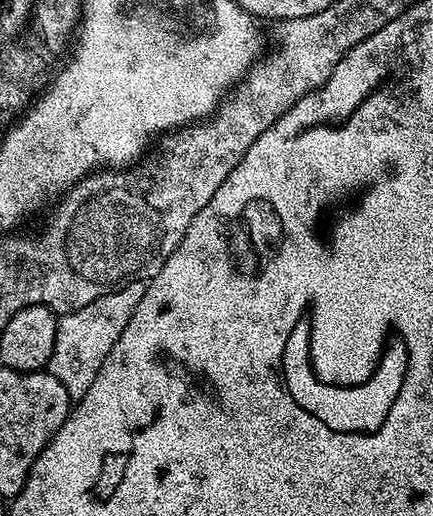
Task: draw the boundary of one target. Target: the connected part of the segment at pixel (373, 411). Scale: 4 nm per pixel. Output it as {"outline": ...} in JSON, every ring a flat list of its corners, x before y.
{"outline":[[299,328,287,348,289,360,287,360,287,372,289,372,289,384,293,394,297,396,299,402,303,402,305,406,309,406,311,410,315,410,321,418,325,418,331,426,339,426,339,428,357,428,357,426,373,426,381,420,391,396,395,394,397,386,399,386,399,378,401,378,401,368,403,368,403,354,401,350,393,350,381,370,377,372,377,376,373,378,373,382,369,386,363,386,361,392,337,392,335,388,327,388,321,386,313,376,311,370,307,366,307,342,305,342,305,330]]}

